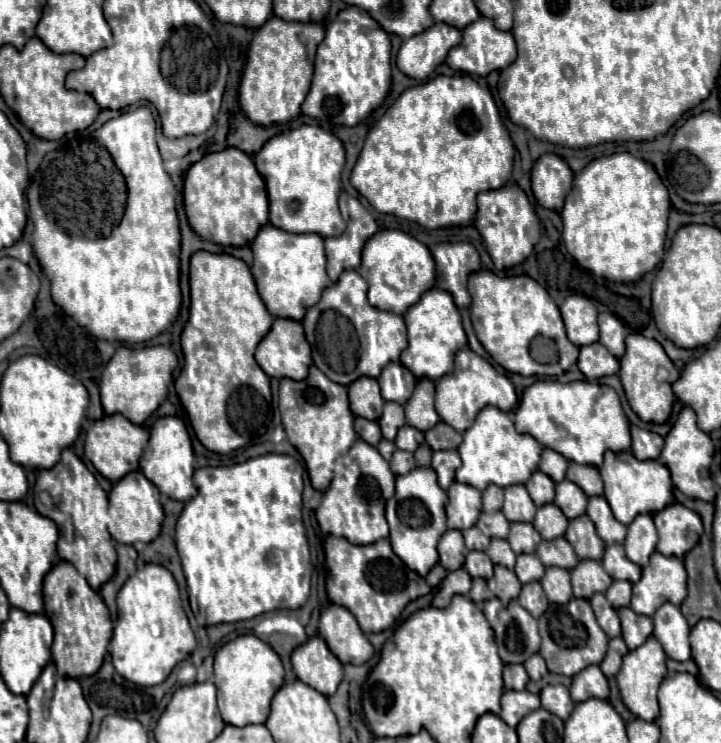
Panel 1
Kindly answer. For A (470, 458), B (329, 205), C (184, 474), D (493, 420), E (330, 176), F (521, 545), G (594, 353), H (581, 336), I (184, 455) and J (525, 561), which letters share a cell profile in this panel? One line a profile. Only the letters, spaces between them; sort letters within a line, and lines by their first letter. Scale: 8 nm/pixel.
A D
B E
C I
F
G
H
J

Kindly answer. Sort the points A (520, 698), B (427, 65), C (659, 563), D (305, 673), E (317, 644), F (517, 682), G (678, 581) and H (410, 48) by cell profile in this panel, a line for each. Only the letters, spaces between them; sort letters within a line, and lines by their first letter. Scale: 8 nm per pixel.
A
B H
C G
D E
F

